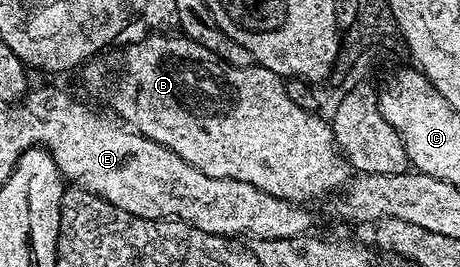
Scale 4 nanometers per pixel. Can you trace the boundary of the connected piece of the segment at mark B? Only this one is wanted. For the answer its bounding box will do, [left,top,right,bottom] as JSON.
[85,32,349,204]

